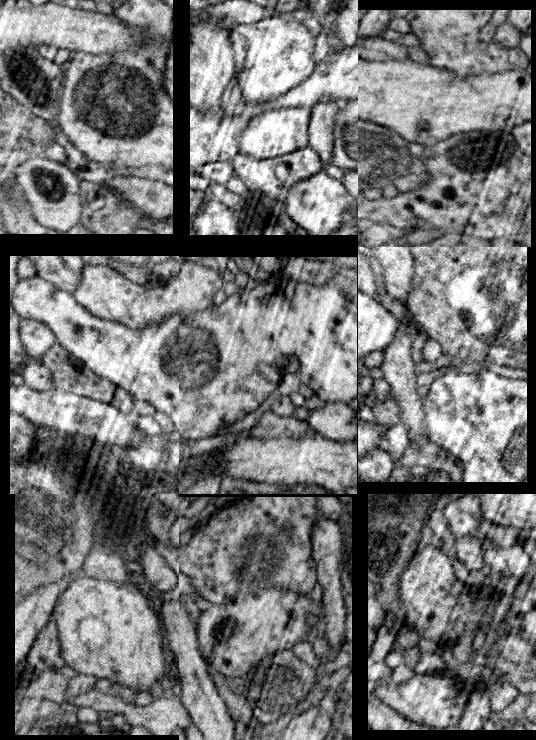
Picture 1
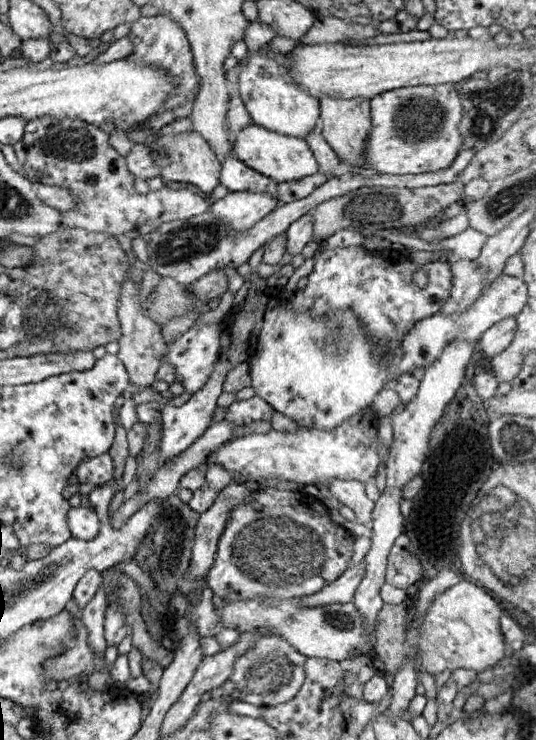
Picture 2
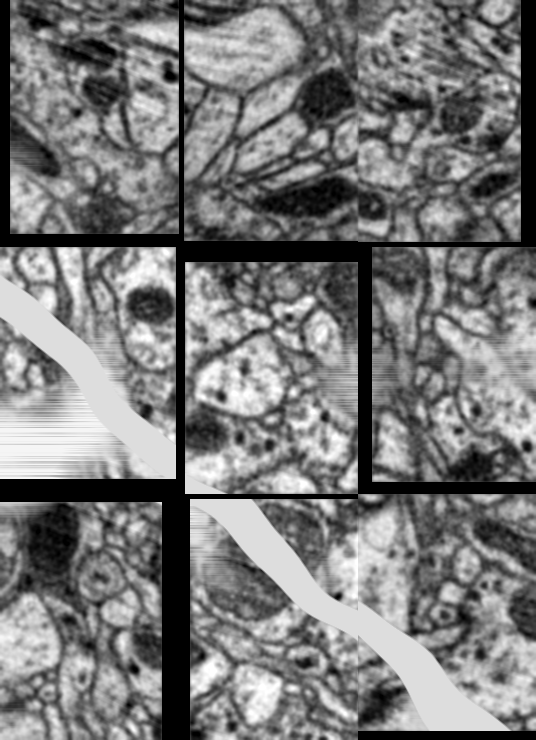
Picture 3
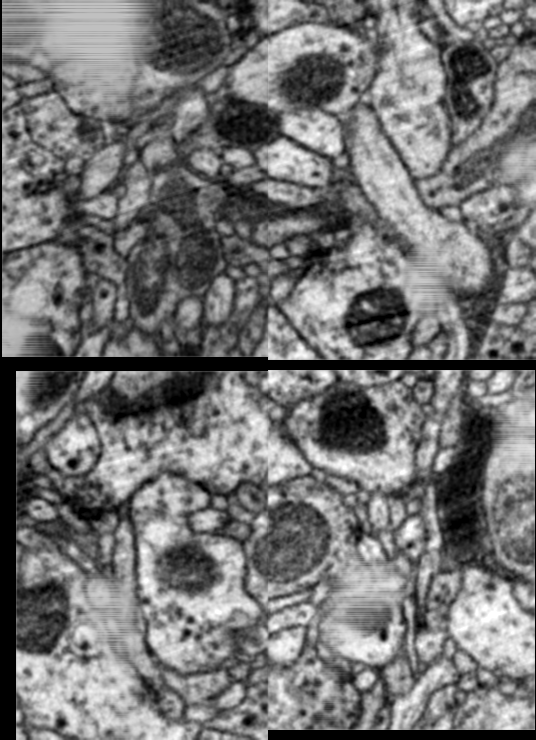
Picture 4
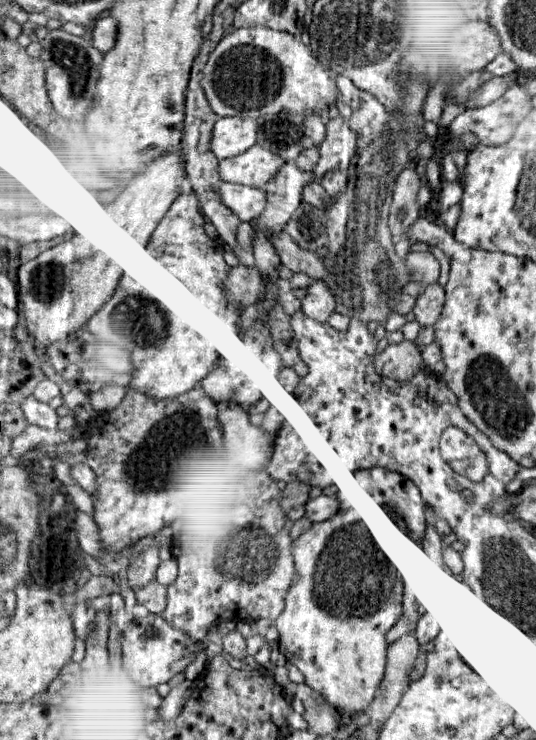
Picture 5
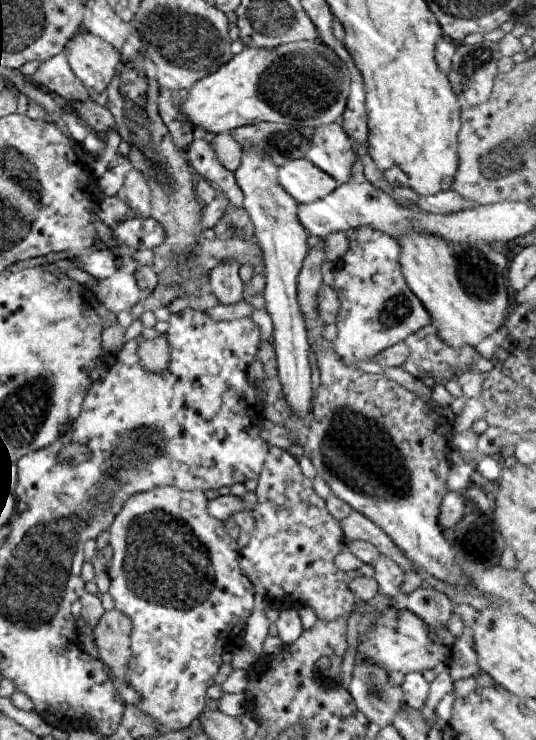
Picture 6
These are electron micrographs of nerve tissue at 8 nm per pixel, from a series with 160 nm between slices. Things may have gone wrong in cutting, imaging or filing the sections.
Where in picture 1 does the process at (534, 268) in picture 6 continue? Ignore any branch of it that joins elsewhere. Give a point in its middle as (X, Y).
(202, 374)

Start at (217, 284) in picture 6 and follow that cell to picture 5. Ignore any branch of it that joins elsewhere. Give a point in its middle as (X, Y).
(318, 304)

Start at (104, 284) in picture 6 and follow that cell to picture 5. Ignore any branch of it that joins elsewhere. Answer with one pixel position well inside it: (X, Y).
(430, 302)

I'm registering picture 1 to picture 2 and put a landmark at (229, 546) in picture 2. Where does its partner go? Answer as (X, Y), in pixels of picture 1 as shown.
(298, 552)

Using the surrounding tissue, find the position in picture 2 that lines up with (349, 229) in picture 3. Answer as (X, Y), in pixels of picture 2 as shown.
(205, 267)

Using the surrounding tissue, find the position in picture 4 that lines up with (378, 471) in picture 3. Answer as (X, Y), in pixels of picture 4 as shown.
(193, 508)

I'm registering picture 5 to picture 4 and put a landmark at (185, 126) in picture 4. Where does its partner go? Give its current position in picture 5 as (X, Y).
(353, 125)

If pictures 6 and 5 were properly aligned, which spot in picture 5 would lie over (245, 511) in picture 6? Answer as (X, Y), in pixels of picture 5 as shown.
(285, 514)

